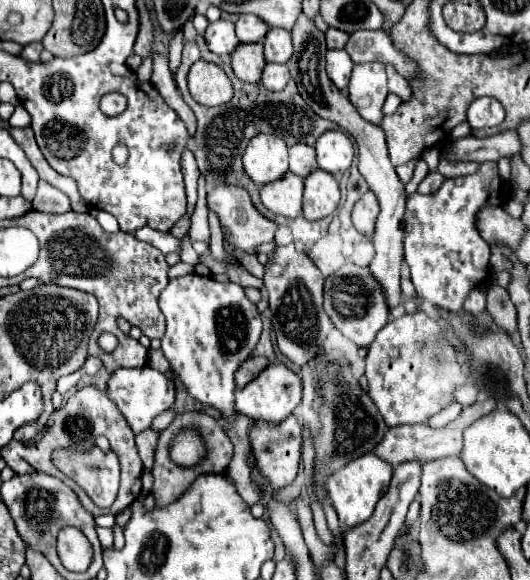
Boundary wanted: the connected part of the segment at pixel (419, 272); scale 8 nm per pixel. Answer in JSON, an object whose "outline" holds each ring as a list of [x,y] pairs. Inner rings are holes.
{"outline":[[[483,162],[477,174],[473,176],[461,176],[453,180],[445,180],[445,184],[429,196],[423,194],[413,194],[411,200],[407,200],[407,224],[405,224],[405,262],[411,270],[413,286],[417,290],[417,296],[429,300],[431,304],[445,308],[445,310],[461,310],[463,300],[469,294],[469,290],[477,284],[481,284],[487,276],[487,266],[489,266],[489,246],[485,240],[479,236],[475,228],[475,216],[477,212],[487,204],[497,204],[501,206],[509,198],[509,188],[507,184],[499,178],[497,174],[497,164],[495,162]]]}

